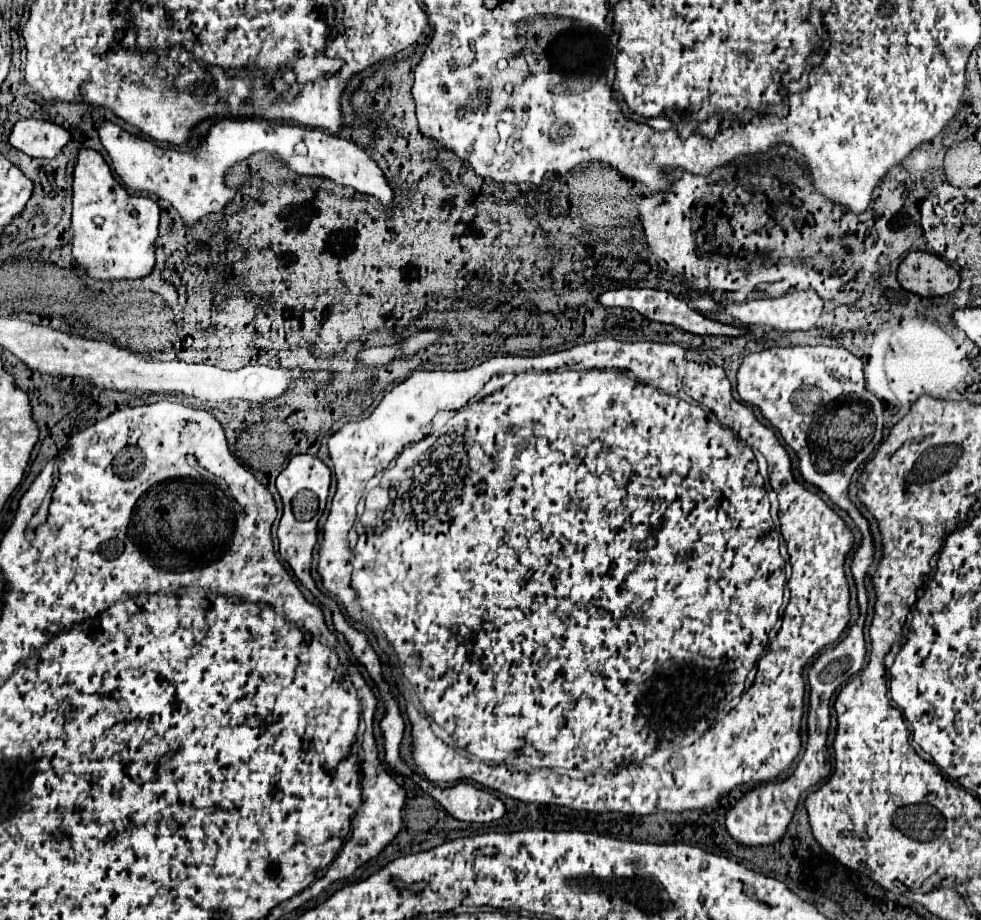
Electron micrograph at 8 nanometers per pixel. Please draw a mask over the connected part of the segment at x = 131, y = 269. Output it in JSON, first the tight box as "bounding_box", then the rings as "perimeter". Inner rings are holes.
{"bounding_box":[71,148,159,280],"perimeter":[[[81,148],[77,154],[77,164],[73,170],[73,198],[75,198],[75,208],[73,208],[73,218],[71,218],[71,228],[75,232],[73,236],[73,256],[77,264],[97,280],[125,280],[125,278],[143,278],[151,274],[153,264],[155,264],[155,240],[157,240],[157,226],[159,226],[159,206],[155,200],[145,198],[145,196],[131,196],[111,174],[107,162],[103,156],[93,150],[93,148]],[[95,216],[101,216],[105,222],[97,226],[93,222]]]}

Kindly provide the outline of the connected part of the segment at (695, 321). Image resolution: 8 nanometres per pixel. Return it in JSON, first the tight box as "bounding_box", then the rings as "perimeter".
{"bounding_box":[599,288,749,336],"perimeter":[[[619,288],[619,290],[609,290],[605,294],[599,296],[599,302],[607,307],[619,307],[619,308],[633,308],[637,310],[639,314],[643,314],[645,318],[649,320],[655,320],[655,322],[661,322],[661,324],[673,324],[685,332],[691,332],[691,334],[709,334],[709,336],[743,336],[747,334],[749,330],[747,328],[737,328],[737,326],[731,326],[731,324],[723,324],[719,320],[711,320],[707,316],[703,316],[701,312],[697,310],[691,310],[687,306],[687,302],[675,298],[673,294],[669,292],[663,292],[663,290],[641,290],[641,288]]]}

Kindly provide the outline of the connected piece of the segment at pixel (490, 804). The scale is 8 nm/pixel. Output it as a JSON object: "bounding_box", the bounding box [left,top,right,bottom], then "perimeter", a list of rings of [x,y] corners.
{"bounding_box":[429,782,505,822],"perimeter":[[[459,782],[445,788],[433,784],[429,794],[457,820],[493,822],[505,814],[505,806],[499,798],[473,784]]]}

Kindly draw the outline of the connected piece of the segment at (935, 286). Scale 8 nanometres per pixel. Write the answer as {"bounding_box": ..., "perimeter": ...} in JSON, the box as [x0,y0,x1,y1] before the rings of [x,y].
{"bounding_box":[897,252,959,296],"perimeter":[[[909,252],[897,272],[899,284],[919,296],[945,296],[957,290],[959,272],[927,252]]]}

